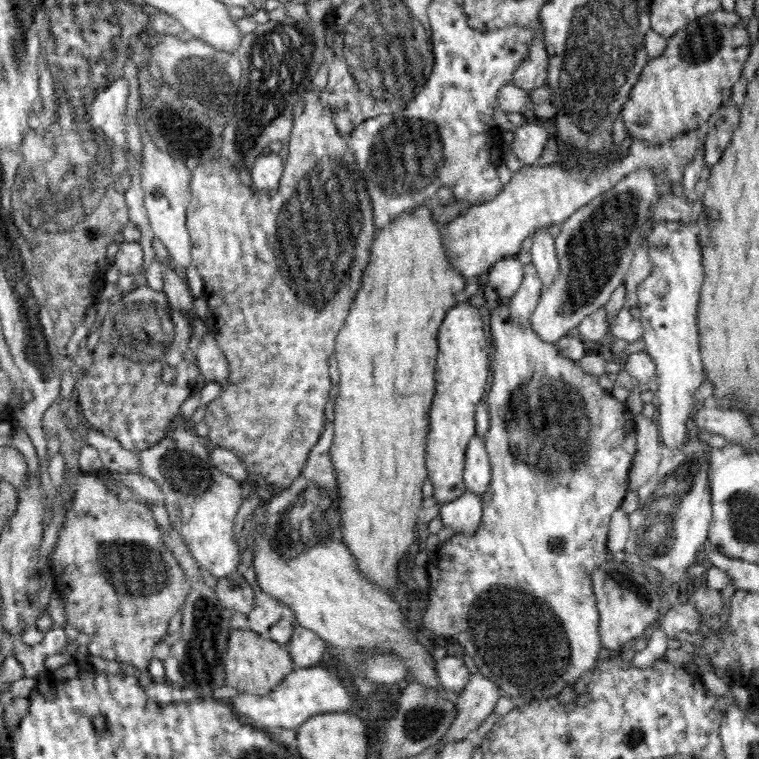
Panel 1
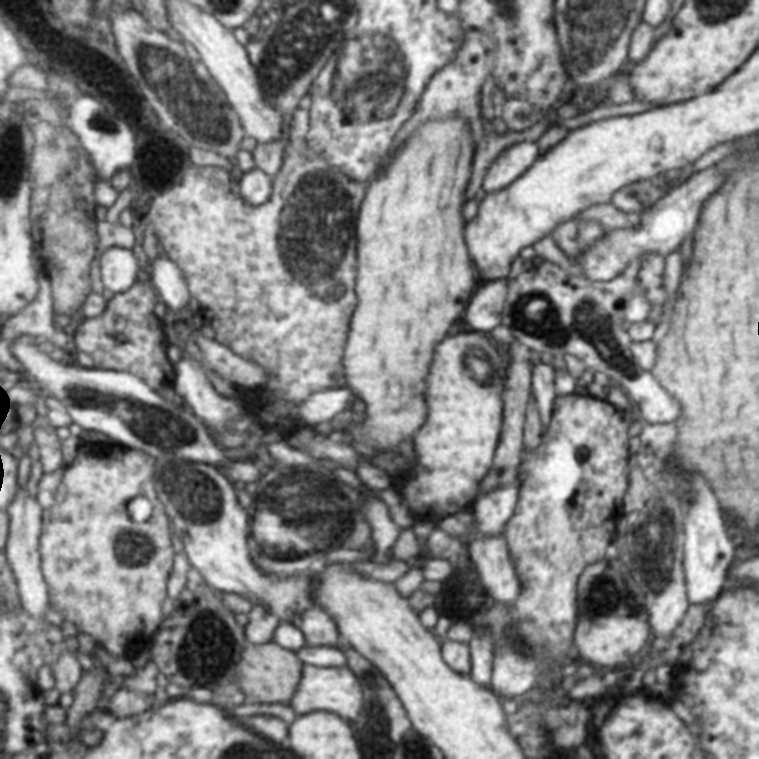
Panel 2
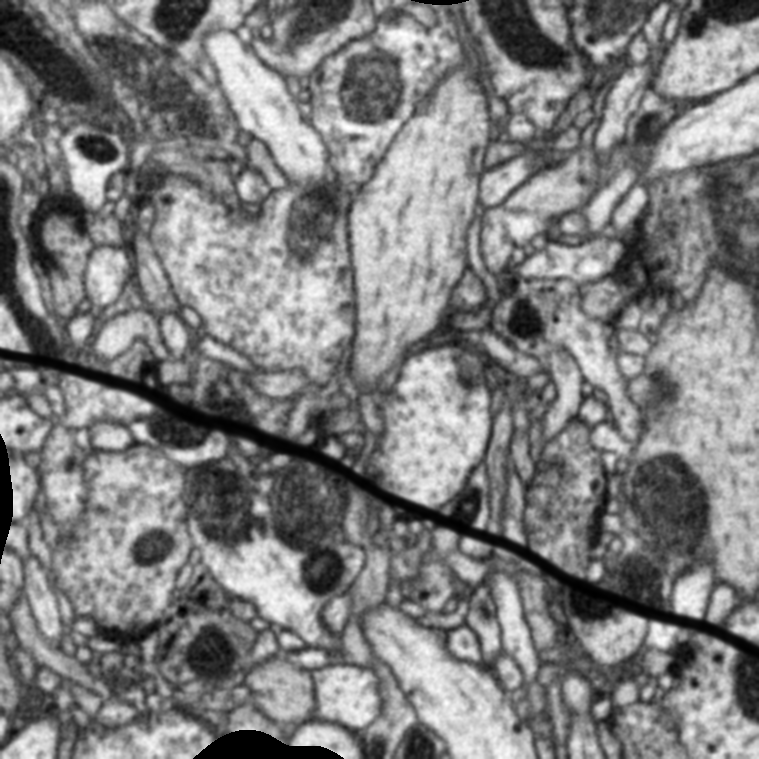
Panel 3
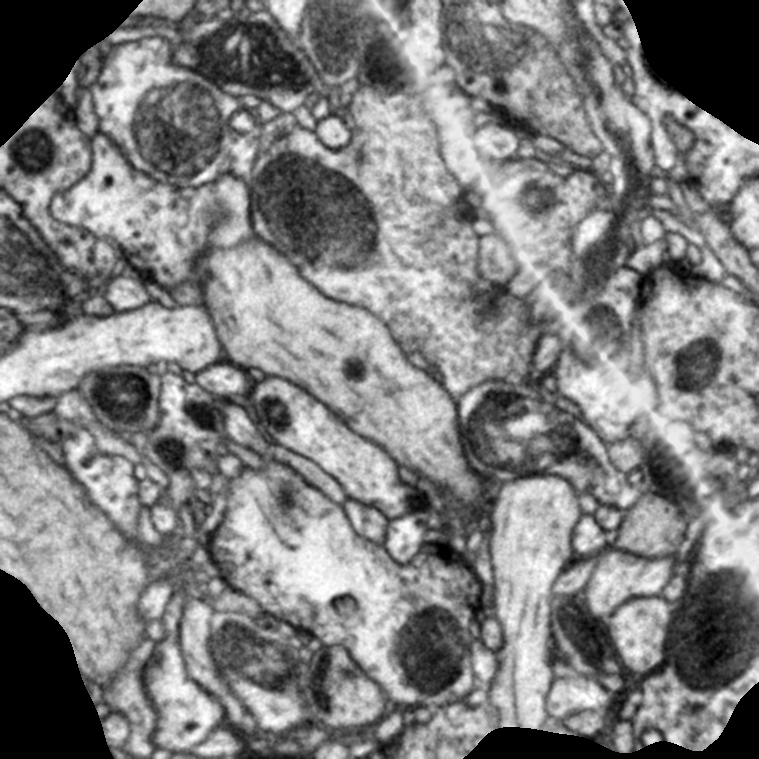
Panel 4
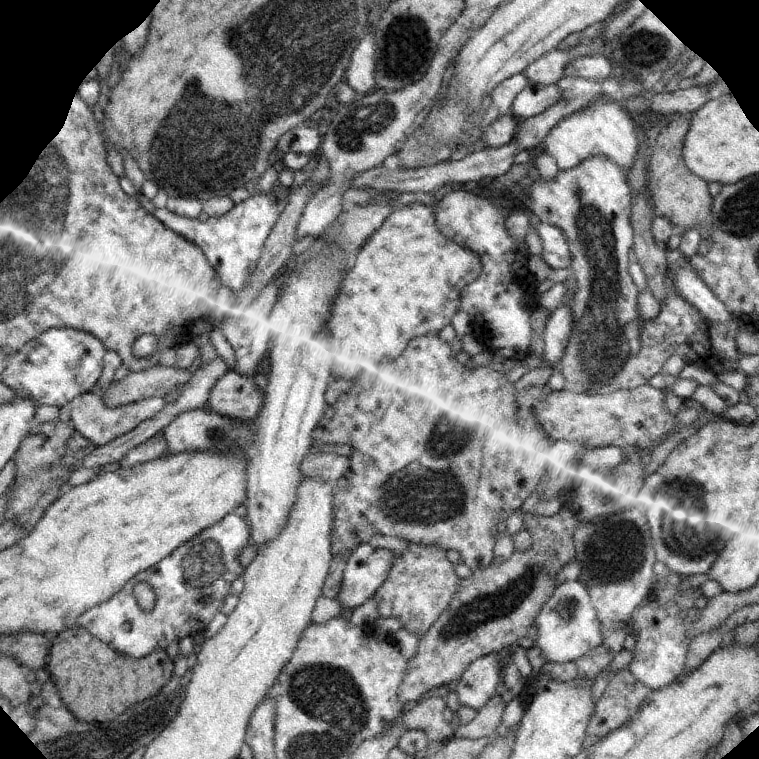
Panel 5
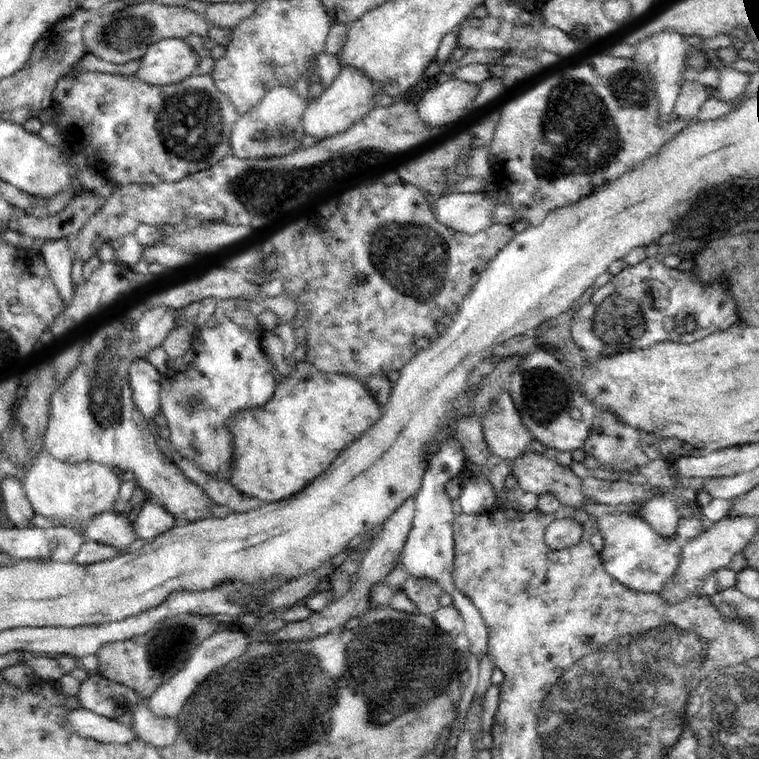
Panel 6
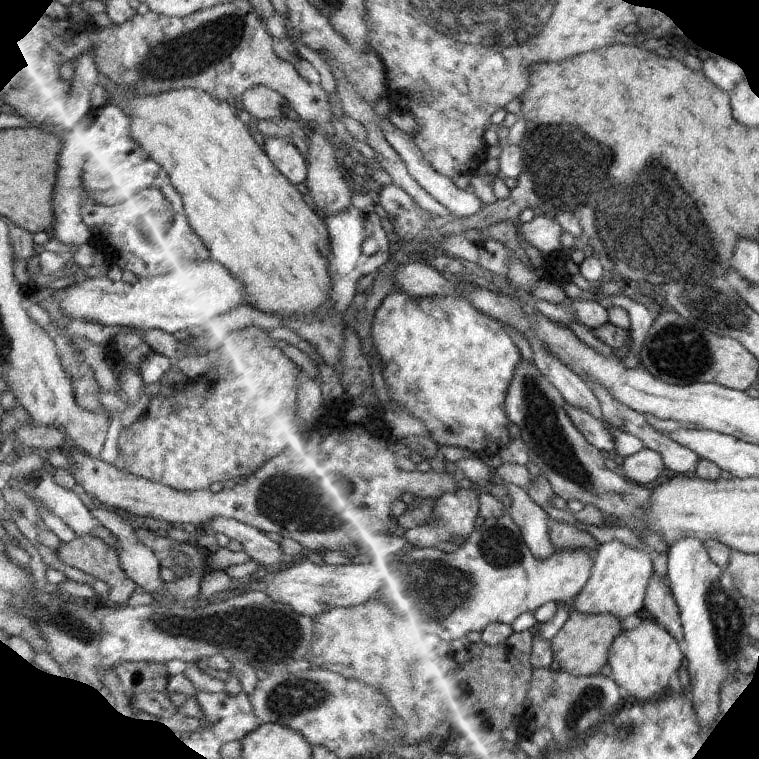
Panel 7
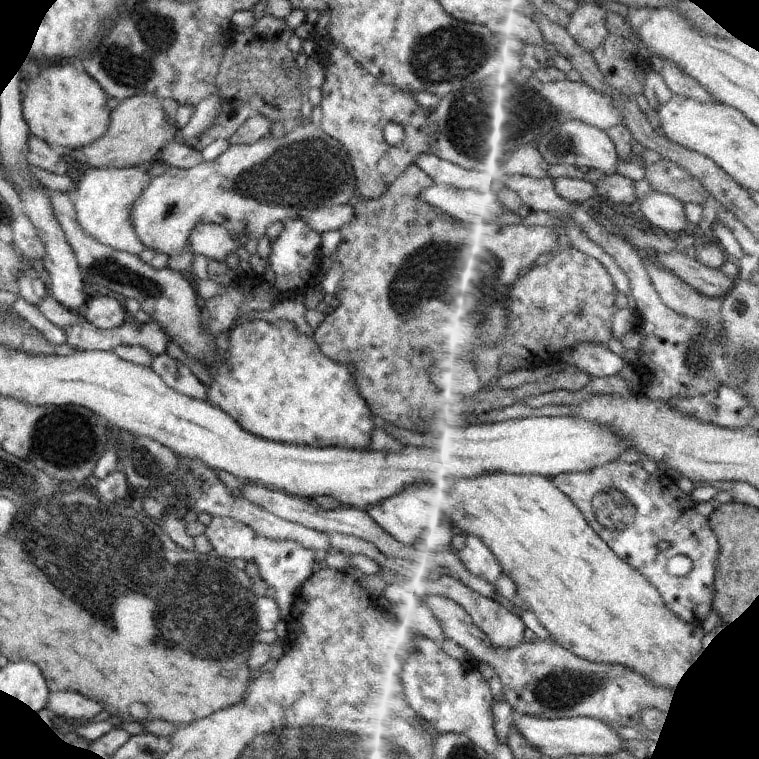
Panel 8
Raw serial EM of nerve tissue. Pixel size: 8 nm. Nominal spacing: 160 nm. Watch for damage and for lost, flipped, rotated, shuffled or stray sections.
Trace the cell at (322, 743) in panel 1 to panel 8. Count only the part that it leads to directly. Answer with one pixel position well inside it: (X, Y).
(61, 106)

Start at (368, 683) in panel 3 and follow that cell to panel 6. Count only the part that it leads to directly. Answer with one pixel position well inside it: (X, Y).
(72, 496)

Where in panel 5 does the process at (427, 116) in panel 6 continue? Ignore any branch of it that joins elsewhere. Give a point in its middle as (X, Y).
(477, 680)

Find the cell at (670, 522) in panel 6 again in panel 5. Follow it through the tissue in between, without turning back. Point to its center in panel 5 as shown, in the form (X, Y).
(92, 418)

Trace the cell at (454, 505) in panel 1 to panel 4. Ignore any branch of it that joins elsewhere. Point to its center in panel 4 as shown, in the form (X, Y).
(403, 536)

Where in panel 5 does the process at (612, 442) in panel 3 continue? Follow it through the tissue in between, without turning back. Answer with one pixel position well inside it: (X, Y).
(231, 243)

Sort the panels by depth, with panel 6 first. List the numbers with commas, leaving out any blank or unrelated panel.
6, 5, 8, 7, 3, 2, 4, 1

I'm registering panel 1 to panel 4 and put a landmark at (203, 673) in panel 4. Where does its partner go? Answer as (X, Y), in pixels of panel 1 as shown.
(704, 506)

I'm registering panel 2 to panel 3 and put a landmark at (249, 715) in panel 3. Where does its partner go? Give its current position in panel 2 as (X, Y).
(247, 711)

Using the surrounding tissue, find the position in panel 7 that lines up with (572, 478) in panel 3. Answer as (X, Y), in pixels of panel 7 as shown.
(561, 272)

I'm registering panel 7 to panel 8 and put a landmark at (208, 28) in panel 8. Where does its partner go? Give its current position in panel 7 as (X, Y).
(530, 738)

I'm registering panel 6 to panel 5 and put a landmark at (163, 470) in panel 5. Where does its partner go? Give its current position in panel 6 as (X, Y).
(612, 411)

